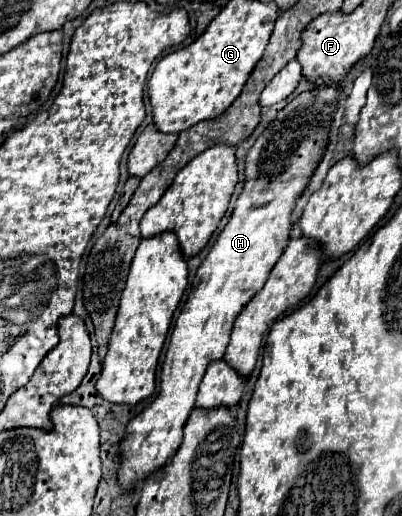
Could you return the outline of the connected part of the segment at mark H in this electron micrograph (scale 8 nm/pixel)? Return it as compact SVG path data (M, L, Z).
M318 85L318 87L312 87L312 89L296 95L284 109L276 111L274 121L270 121L264 127L264 131L260 133L260 137L254 141L252 149L248 151L244 189L236 199L234 211L228 217L226 227L220 231L220 235L216 237L216 243L210 247L206 259L198 267L194 283L192 283L192 293L188 295L184 309L180 311L178 319L174 323L174 329L170 335L170 345L168 345L162 373L160 373L160 393L126 427L126 437L122 441L122 453L120 453L122 463L118 469L118 481L122 487L132 489L138 483L138 479L144 479L150 473L154 473L156 469L160 469L160 465L164 465L164 461L168 461L168 457L172 457L172 453L180 447L182 427L184 427L190 411L194 409L196 393L198 393L198 387L200 387L200 381L206 373L208 363L224 357L236 315L264 287L268 273L272 271L272 267L276 265L284 247L290 241L294 207L296 207L298 199L302 197L304 189L308 187L310 179L314 177L318 163L324 157L324 151L326 151L326 147L330 143L330 135L332 135L334 115L338 113L340 101L342 101L342 87L336 87L336 85L324 85L324 87Z

